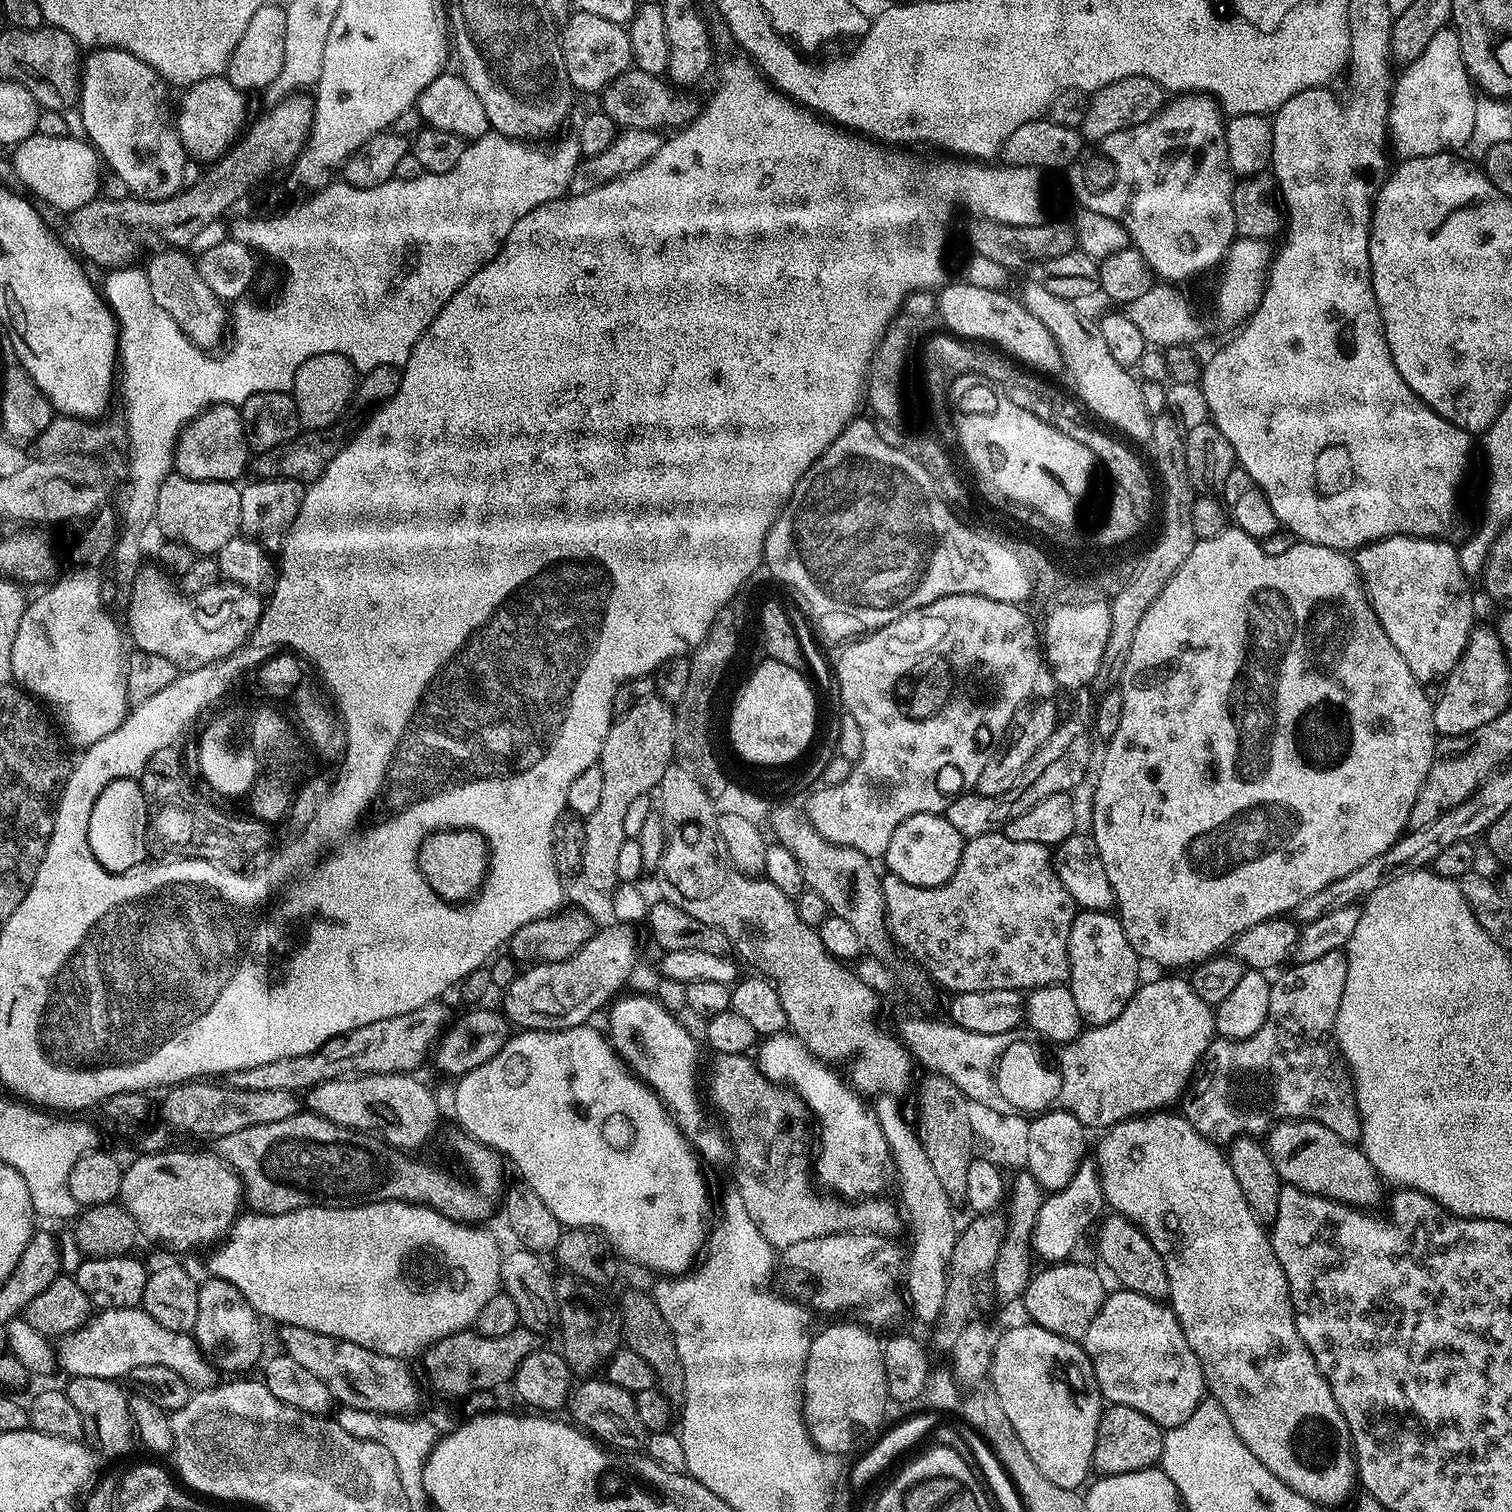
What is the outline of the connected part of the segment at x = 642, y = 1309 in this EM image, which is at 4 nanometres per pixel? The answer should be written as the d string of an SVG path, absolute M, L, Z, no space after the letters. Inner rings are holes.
M647 1291L646 1293L626 1293L624 1301L618 1304L618 1315L620 1318L620 1335L623 1343L630 1350L634 1350L640 1357L646 1358L656 1375L656 1383L661 1394L673 1406L683 1405L686 1394L685 1371L671 1328L667 1324L666 1318L662 1316L662 1312L658 1310L653 1297Z

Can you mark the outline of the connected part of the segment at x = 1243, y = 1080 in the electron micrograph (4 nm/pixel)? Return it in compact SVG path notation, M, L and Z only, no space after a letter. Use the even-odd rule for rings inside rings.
M1338 951L1322 954L1322 958L1314 958L1314 962L1293 963L1292 968L1285 967L1279 973L1281 976L1272 980L1270 1010L1266 1014L1266 1022L1262 1022L1262 1030L1241 1040L1213 1039L1212 1045L1200 1057L1194 1079L1182 1097L1182 1114L1190 1126L1198 1130L1198 1134L1224 1146L1233 1140L1259 1137L1277 1122L1295 1118L1316 1120L1333 1128L1343 1140L1359 1141L1360 1115L1356 1090L1348 1065L1336 1047L1333 1032L1342 990L1346 990L1347 965L1347 955Z

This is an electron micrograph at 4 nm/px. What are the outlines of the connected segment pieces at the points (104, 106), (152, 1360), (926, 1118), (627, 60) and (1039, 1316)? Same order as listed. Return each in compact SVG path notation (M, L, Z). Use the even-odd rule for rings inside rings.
M97 48L83 57L78 101L78 113L84 123L83 135L100 153L101 161L114 174L118 174L122 182L126 182L129 193L145 200L164 200L179 192L186 184L184 167L190 163L179 132L170 123L170 116L164 113L164 91L166 88L160 75L126 50Z
M105 1308L97 1311L78 1330L63 1337L58 1344L58 1364L68 1371L69 1377L106 1378L119 1381L126 1378L138 1366L167 1366L182 1374L193 1389L211 1388L217 1383L217 1369L201 1352L195 1339L187 1332L166 1330L162 1322L154 1322L150 1314L139 1308Z
M930 1074L926 1078L920 1092L918 1131L942 1190L954 1208L962 1208L967 1205L967 1171L976 1152L976 1139L967 1117L967 1097L944 1076Z
M573 11L568 21L559 29L562 62L573 89L580 92L603 93L606 85L633 67L630 38L625 25L598 18L598 14Z
M1052 1262L1040 1273L1037 1271L1025 1288L1022 1305L1028 1311L1027 1319L1031 1323L1050 1330L1050 1334L1080 1342L1086 1330L1090 1330L1090 1322L1094 1322L1094 1314L1102 1310L1106 1287L1103 1278L1090 1265L1072 1263Z

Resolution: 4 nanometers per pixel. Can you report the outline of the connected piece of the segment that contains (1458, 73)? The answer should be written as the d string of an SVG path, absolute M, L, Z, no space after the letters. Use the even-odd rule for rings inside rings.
M1445 26L1426 42L1426 50L1418 54L1408 64L1403 65L1401 76L1395 77L1390 89L1388 102L1388 129L1390 148L1397 152L1397 157L1413 160L1419 156L1433 156L1439 152L1455 153L1467 145L1474 134L1475 106L1478 99L1474 91L1474 81L1468 75L1462 62L1462 46L1455 27Z

